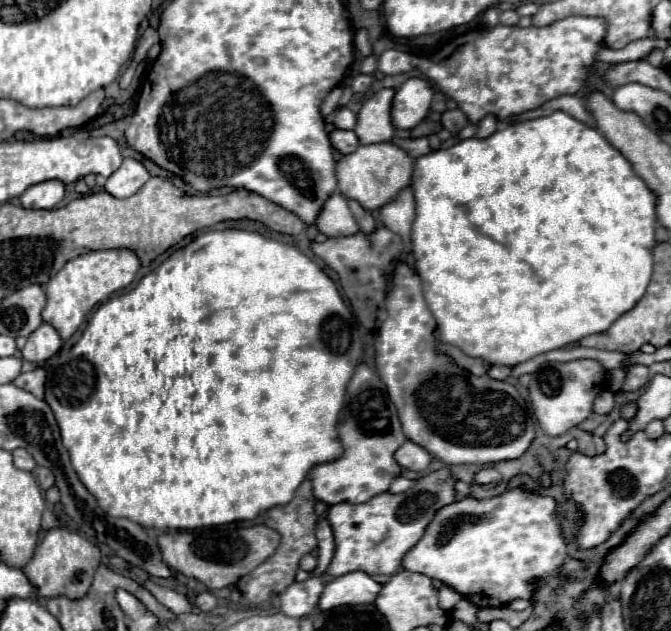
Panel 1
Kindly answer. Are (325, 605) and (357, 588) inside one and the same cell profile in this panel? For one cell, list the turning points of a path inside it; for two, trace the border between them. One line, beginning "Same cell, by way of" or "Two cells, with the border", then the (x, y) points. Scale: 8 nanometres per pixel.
Same cell, by way of (341, 600)

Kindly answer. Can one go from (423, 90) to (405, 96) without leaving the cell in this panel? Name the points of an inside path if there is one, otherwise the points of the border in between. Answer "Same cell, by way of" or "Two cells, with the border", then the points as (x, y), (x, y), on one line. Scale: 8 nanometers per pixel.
Same cell, by way of (414, 97)

